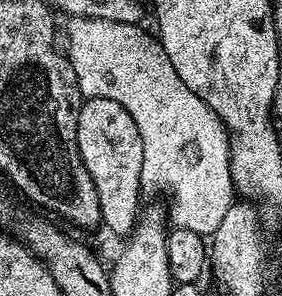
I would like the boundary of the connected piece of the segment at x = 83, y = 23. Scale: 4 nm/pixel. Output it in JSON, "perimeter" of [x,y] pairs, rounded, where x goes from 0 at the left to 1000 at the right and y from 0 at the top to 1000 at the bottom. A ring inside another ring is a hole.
{"perimeter":[[[301,57],[241,61],[234,74],[252,152],[245,203],[298,331],[401,334],[457,375],[461,395],[486,419],[507,530],[496,649],[521,669],[585,632],[613,639],[624,662],[617,757],[723,801],[752,797],[833,682],[816,453],[791,409],[706,321],[645,280],[560,128],[514,111],[489,81]]]}

